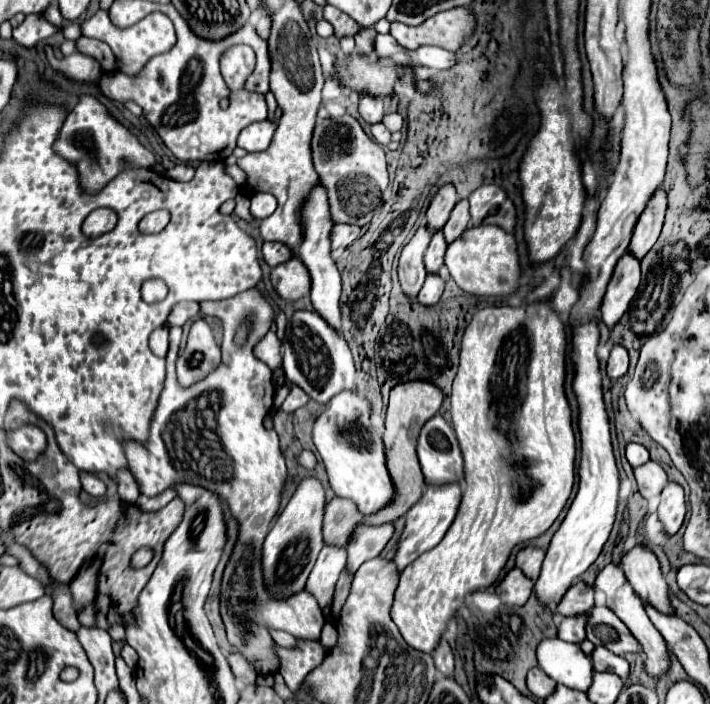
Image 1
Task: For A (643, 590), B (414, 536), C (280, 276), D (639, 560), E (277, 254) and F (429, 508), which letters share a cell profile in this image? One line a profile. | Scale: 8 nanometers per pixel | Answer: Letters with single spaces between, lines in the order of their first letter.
A D
B F
C
E

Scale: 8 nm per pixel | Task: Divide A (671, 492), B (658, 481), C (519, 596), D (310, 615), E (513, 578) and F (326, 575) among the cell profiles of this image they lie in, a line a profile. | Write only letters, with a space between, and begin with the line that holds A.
A
B
C E
D
F

